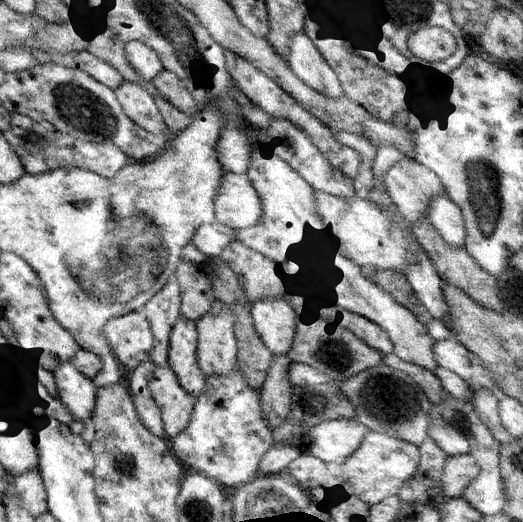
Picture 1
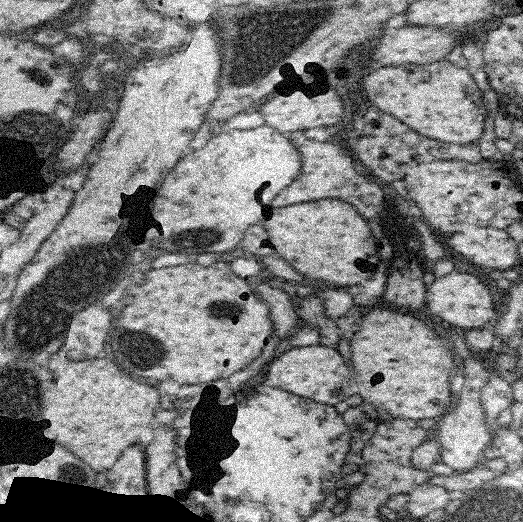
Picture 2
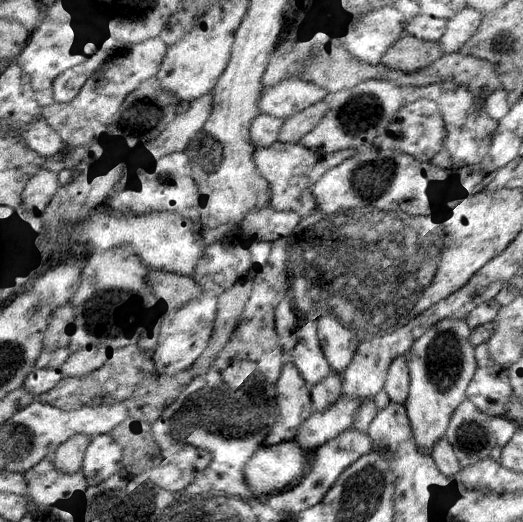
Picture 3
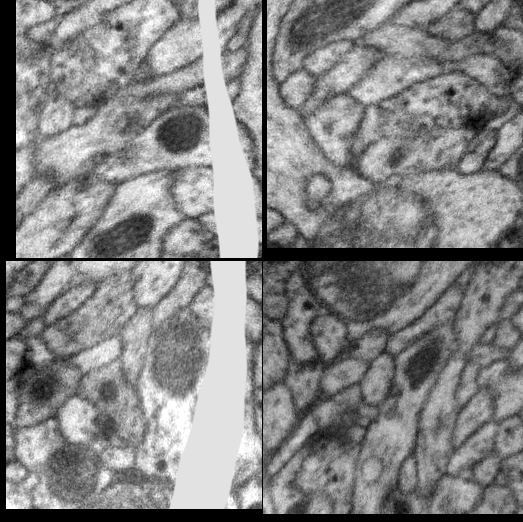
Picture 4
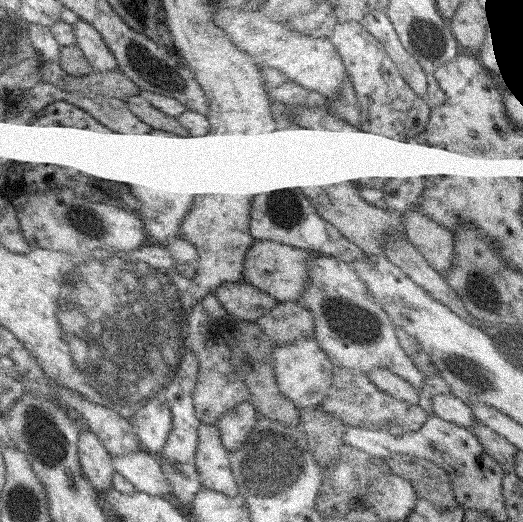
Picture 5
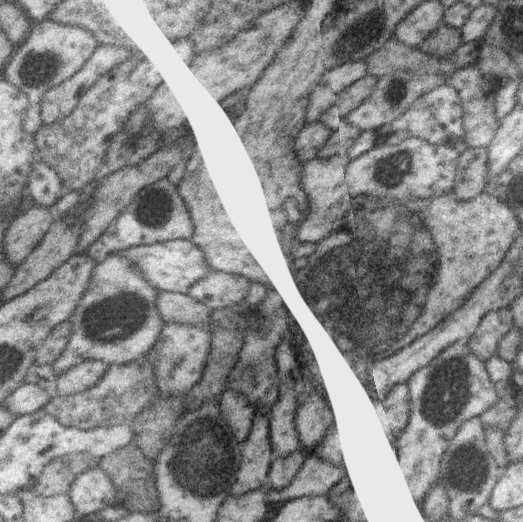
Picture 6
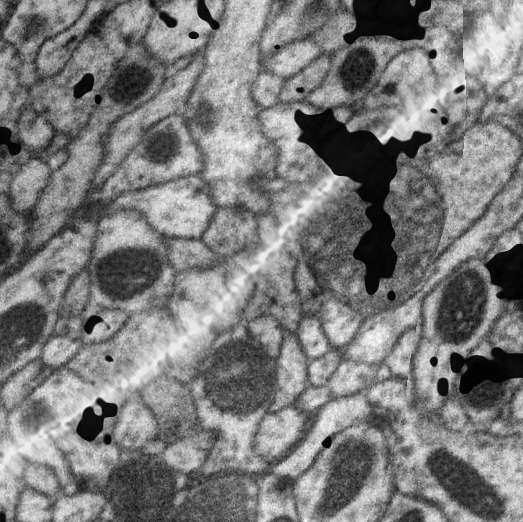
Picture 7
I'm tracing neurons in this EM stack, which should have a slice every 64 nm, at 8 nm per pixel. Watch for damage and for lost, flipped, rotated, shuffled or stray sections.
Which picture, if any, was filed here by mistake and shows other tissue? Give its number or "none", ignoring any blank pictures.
2

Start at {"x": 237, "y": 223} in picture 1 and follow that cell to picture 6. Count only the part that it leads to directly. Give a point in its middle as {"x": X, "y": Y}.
{"x": 169, "y": 266}

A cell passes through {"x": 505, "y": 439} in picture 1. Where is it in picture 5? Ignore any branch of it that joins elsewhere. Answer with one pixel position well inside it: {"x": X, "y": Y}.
{"x": 497, "y": 447}

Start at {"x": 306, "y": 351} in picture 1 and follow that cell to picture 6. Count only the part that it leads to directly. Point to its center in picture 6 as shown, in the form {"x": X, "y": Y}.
{"x": 118, "y": 396}

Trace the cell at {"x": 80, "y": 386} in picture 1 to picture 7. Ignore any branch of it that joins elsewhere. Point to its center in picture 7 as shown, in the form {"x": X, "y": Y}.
{"x": 402, "y": 360}

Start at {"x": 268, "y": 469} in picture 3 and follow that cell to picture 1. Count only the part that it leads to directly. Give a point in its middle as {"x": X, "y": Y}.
{"x": 177, "y": 408}

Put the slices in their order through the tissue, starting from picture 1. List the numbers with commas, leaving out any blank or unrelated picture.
1, 4, 5, 6, 7, 3

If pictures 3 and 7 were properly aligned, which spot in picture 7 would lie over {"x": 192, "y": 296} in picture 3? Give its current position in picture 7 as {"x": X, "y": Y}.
{"x": 198, "y": 255}

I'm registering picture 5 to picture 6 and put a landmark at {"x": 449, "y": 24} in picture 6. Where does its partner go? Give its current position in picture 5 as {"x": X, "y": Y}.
{"x": 72, "y": 44}

